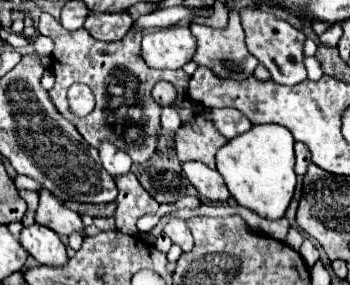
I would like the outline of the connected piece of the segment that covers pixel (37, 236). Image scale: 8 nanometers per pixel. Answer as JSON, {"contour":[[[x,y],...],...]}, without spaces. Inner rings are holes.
{"contour":[[[34,223],[30,227],[24,227],[20,233],[20,243],[40,265],[60,267],[68,261],[66,245],[52,229],[44,225]]]}

